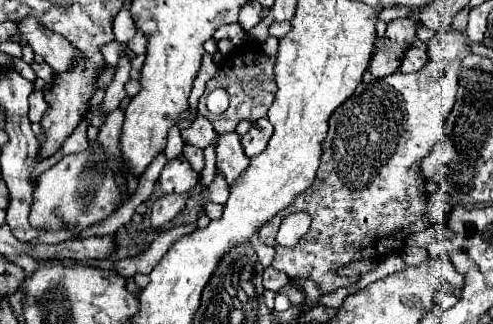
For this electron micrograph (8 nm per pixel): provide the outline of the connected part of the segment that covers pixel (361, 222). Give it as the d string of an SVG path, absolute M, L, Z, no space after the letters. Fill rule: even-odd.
M457 29L441 33L437 39L433 37L429 41L429 63L425 65L425 69L409 75L397 71L393 75L361 83L355 93L339 109L335 109L329 119L329 135L323 141L323 155L315 183L309 191L297 197L297 201L289 209L285 209L285 213L273 217L273 221L269 221L269 225L263 225L259 231L261 243L275 245L275 269L285 271L291 279L313 281L323 293L331 293L339 287L351 287L361 279L359 275L339 277L337 269L363 259L381 261L387 255L397 255L403 251L407 237L429 227L425 217L429 201L425 197L425 179L419 165L423 157L431 153L433 145L445 137L445 119L449 117L457 101L459 73L463 69L461 65L469 53L471 45L465 33ZM301 211L311 215L311 229L293 247L277 245L275 235L281 221L289 213Z

